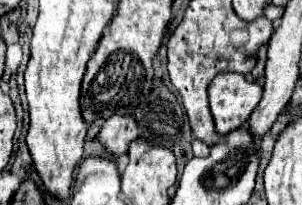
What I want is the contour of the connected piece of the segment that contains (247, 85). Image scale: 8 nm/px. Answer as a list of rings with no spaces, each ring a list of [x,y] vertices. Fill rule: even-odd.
[[[218,74],[210,86],[210,110],[218,134],[242,128],[262,98],[262,86],[242,74]]]

